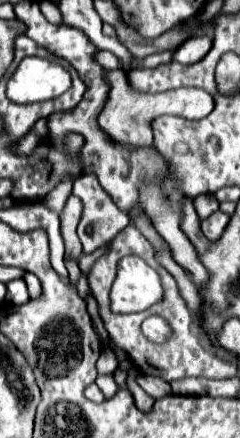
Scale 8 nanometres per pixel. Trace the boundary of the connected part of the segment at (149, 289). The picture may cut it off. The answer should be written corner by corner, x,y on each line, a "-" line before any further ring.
134,261
134,289
112,289
110,309
116,313
146,311
154,303
162,301
164,289
160,275
146,263

